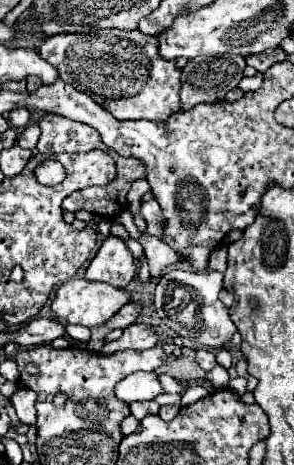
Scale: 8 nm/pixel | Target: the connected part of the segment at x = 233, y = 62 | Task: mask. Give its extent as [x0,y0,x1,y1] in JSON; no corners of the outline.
[181,54,245,110]

